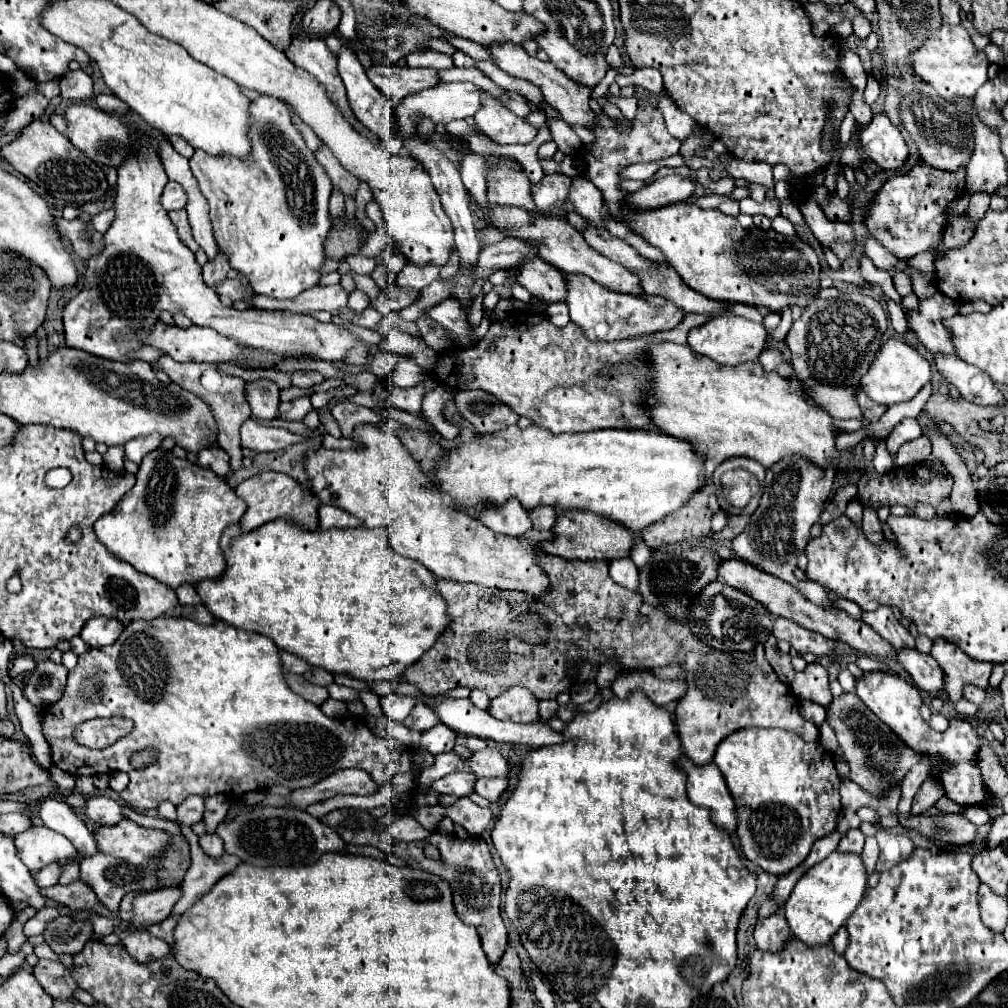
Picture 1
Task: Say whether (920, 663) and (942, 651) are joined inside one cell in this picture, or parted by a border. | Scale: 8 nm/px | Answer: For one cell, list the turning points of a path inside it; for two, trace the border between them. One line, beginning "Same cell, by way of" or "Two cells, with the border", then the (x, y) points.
Two cells, with the border (930, 653), (930, 656), (933, 656), (938, 661), (939, 667), (942, 668), (942, 670), (945, 672), (945, 698)

